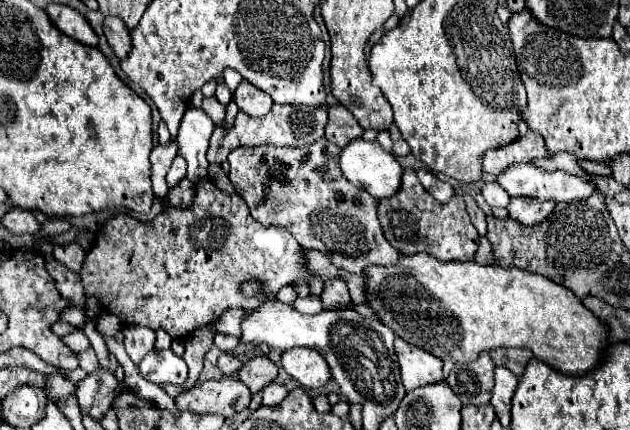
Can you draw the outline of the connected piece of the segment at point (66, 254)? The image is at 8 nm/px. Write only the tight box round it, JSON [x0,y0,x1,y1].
[53,242,85,272]

